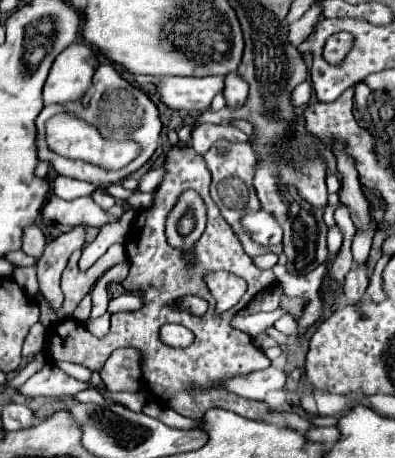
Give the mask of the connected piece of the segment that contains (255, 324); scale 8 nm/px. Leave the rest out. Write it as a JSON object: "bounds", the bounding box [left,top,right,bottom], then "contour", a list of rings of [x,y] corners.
{"bounds":[232,309,286,337],"contour":[[[276,309],[272,313],[254,313],[254,315],[234,315],[232,325],[244,333],[248,333],[250,337],[256,337],[258,333],[264,333],[266,327],[274,325],[274,321],[278,317],[282,317],[286,311]]]}

